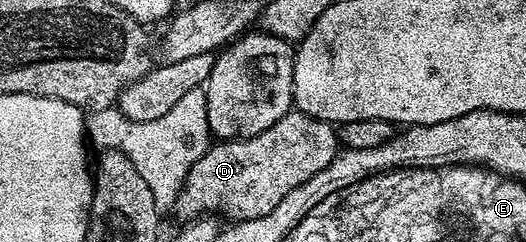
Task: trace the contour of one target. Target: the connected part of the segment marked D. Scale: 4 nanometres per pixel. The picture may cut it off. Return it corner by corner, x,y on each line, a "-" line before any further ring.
292,109
258,135
217,141
207,148
203,157
191,165
191,171
187,173
181,192
177,195
175,212
183,219
181,221
192,221
208,213
217,213
213,211
226,215
229,221
267,217
267,213
271,213
271,209
275,209
275,205
279,205
279,201
283,201
291,189
297,189
319,169
326,168
338,154
339,140
334,124
324,123
322,119

